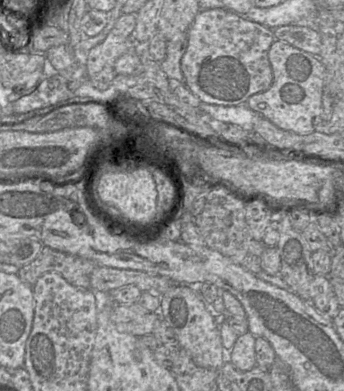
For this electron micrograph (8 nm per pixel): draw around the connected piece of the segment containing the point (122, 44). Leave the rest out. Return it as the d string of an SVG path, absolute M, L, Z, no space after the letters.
M109 33L102 42L86 54L87 79L97 89L107 89L116 75L116 60L135 45L132 36L121 37Z

